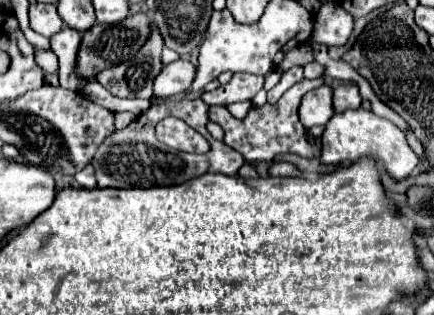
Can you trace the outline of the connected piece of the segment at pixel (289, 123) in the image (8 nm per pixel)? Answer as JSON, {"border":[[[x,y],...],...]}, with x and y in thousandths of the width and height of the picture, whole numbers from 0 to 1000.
{"border":[[[744,244],[735,251],[698,251],[689,263],[680,263],[666,289],[652,295],[652,308],[643,314],[643,327],[634,333],[606,333],[606,340],[578,340],[565,378],[541,378],[528,359],[523,340],[484,337],[482,371],[486,384],[505,390],[514,403],[516,454],[528,467],[548,479],[565,498],[569,517],[578,511],[627,511],[638,486],[684,486],[694,498],[735,498],[735,473],[726,460],[712,460],[712,448],[703,441],[703,403],[689,390],[684,371],[684,340],[694,327],[694,308],[726,276],[744,270]]]}

